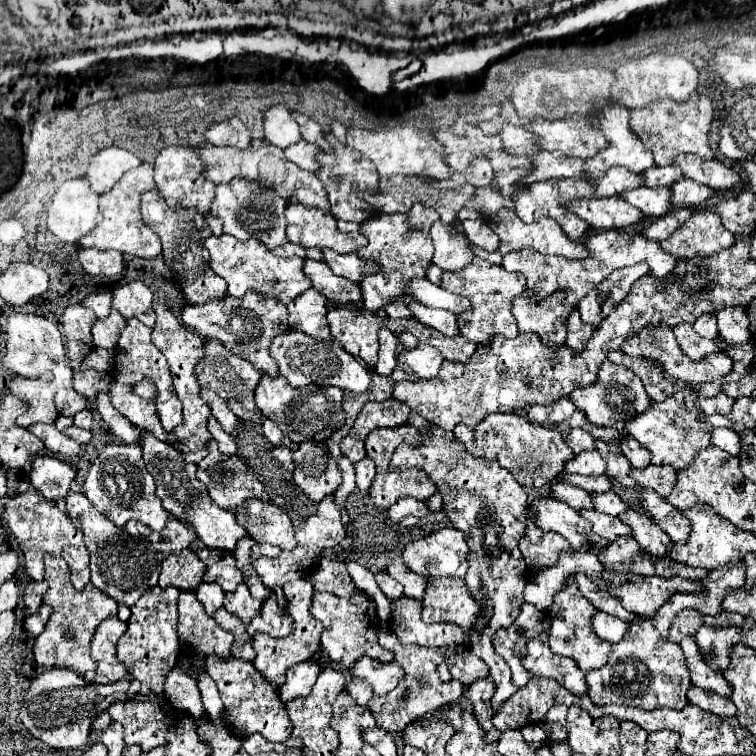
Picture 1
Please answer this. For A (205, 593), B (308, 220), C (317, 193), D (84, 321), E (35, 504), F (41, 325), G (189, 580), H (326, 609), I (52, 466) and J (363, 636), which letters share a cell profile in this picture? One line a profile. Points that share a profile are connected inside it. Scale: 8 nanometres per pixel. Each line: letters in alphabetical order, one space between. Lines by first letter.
A
B
C
D
E
F
G
H J
I

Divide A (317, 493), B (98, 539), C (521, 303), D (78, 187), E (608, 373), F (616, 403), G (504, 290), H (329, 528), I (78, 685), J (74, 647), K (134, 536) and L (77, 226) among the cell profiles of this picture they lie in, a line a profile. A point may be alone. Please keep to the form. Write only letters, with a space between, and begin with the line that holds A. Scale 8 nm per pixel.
A
B K
C
D L
E F
G
H
I
J

